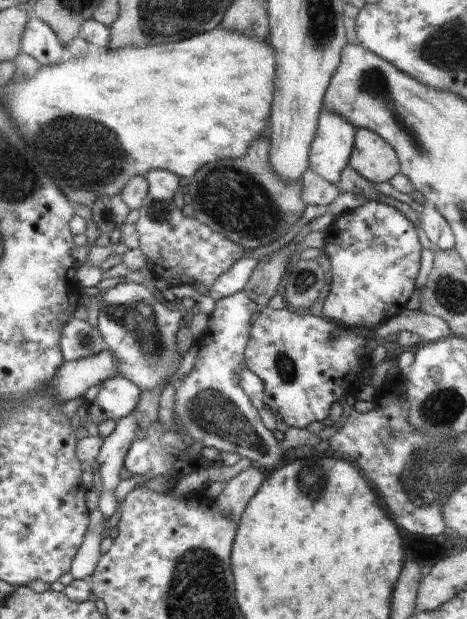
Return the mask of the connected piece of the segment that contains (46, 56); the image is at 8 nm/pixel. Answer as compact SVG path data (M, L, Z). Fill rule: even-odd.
M30 16L23 35L23 52L32 56L40 65L60 64L68 55L66 47L55 32L40 18Z

